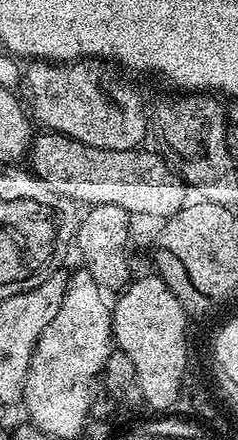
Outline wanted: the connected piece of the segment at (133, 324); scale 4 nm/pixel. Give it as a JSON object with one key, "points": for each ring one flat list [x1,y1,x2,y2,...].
{"points":[[157,274,131,279,119,296,122,297,118,305,115,303,112,308,113,343,117,351,128,354,132,363,137,364,142,386,149,396,145,407,160,414,174,401,174,392,178,392,178,376,184,375,182,342,186,336,182,333,182,324,188,319,188,313]]}

